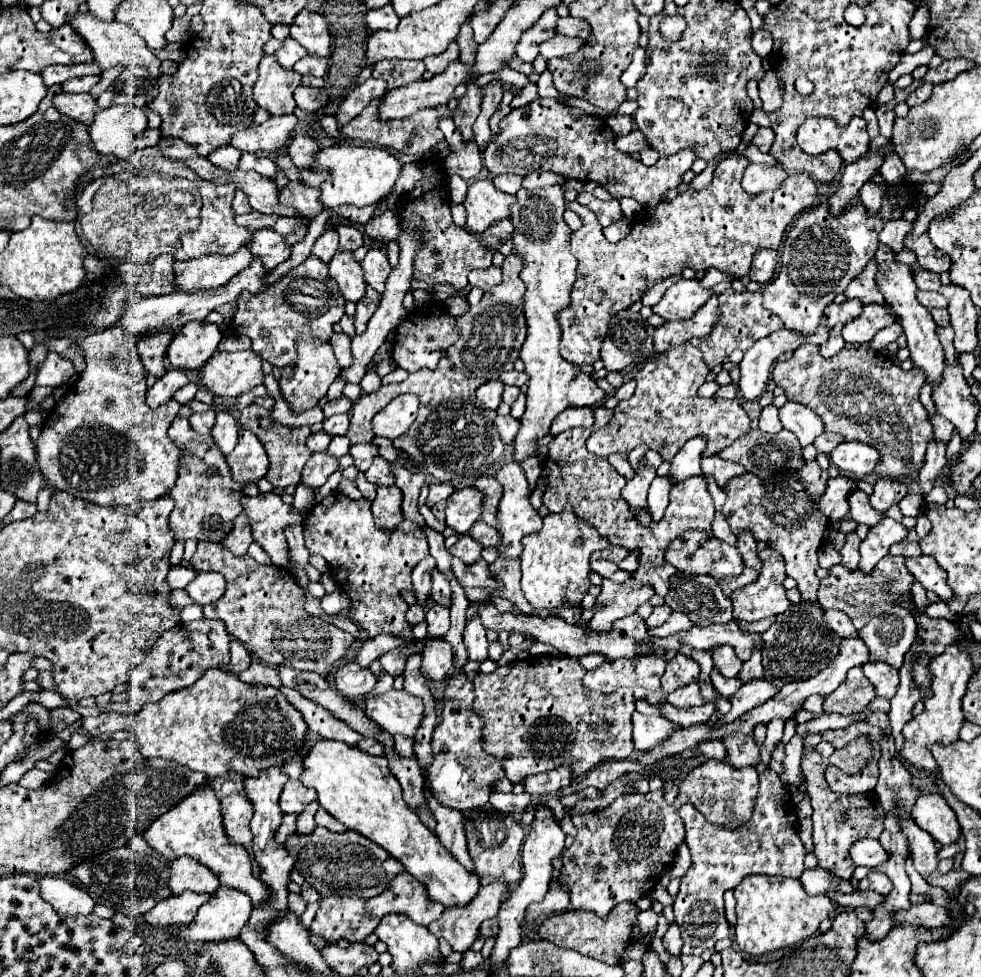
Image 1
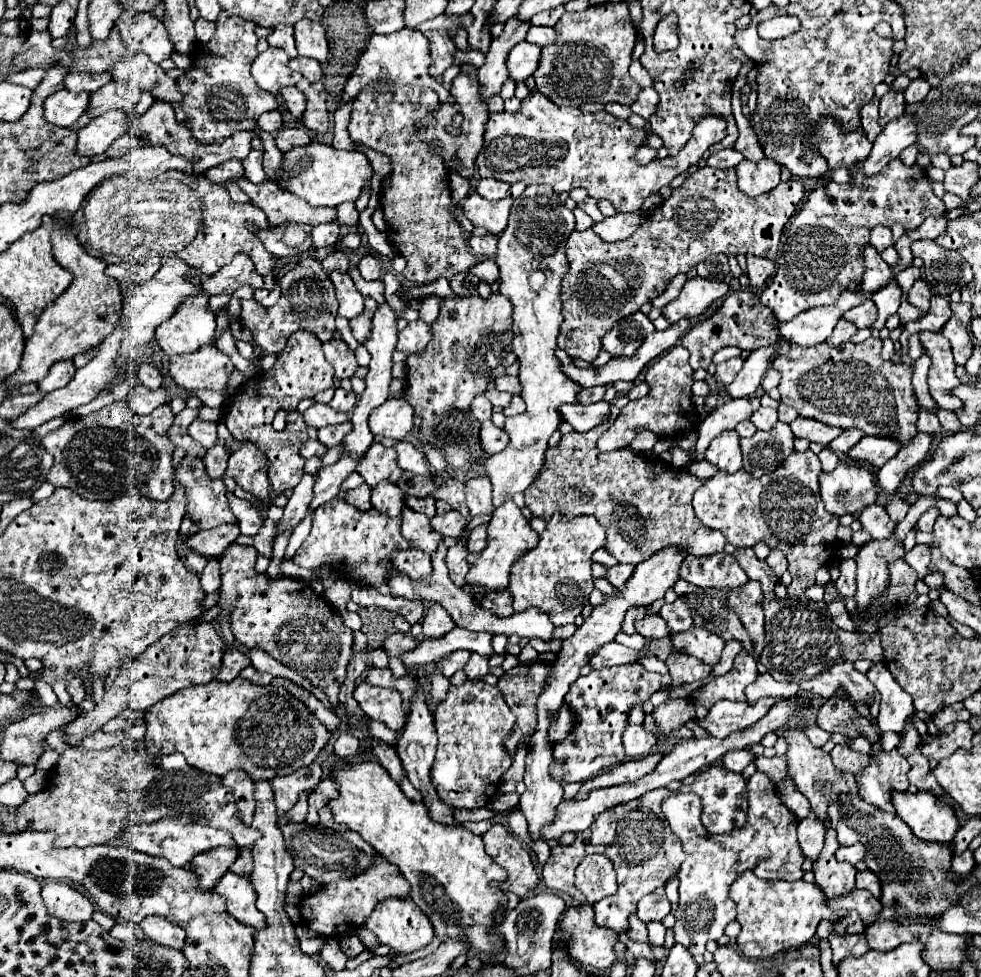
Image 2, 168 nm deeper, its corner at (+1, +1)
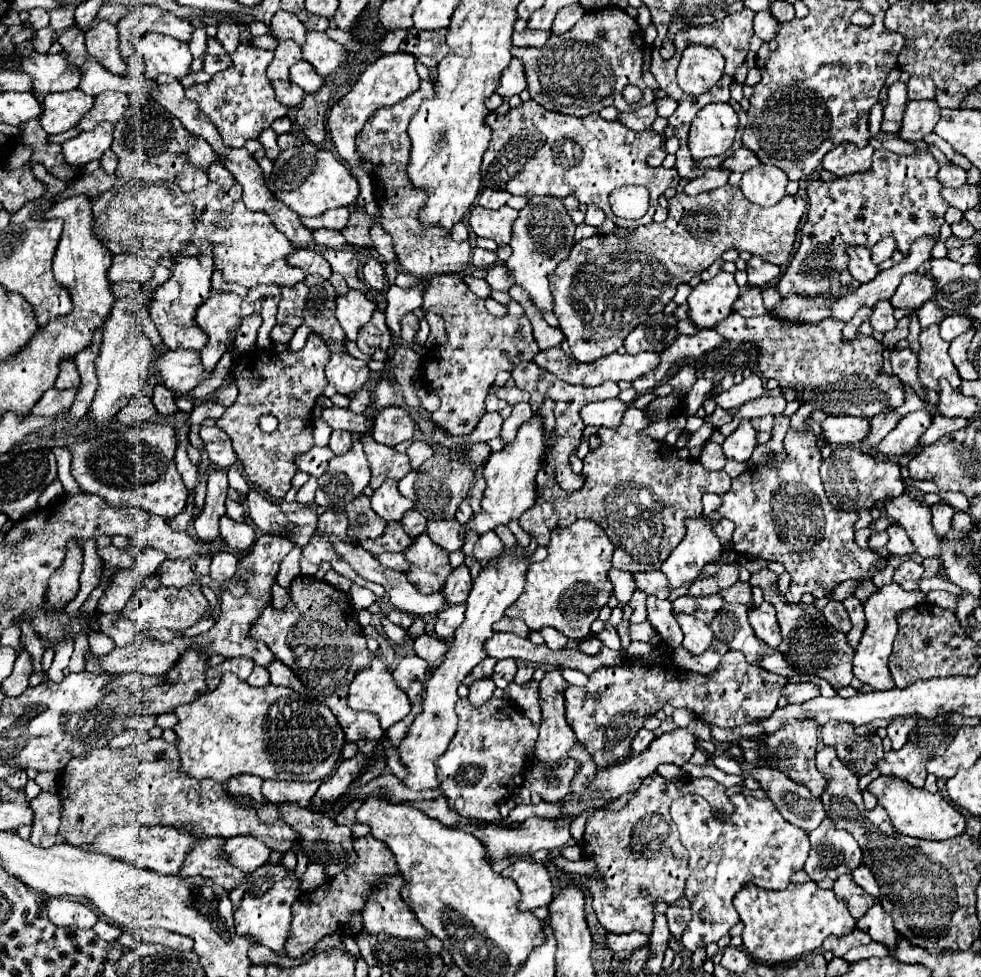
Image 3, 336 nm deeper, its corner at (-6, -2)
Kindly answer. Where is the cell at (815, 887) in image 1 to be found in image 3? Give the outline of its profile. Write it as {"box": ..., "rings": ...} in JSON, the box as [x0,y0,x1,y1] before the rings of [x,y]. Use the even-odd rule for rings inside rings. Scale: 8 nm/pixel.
{"box":[857,904,899,948],"rings":[[[875,904],[873,908],[869,908],[867,914],[861,920],[857,920],[857,928],[867,932],[871,940],[887,944],[887,948],[895,948],[895,940],[899,938],[899,934],[893,928],[891,916],[883,910],[881,904]]]}

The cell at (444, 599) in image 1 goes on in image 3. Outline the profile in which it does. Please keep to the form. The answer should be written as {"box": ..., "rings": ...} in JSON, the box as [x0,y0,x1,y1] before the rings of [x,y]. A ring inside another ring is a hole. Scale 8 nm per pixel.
{"box":[377,552,409,572],"rings":[[[383,552],[383,554],[377,556],[377,560],[385,568],[391,568],[391,570],[397,570],[397,572],[405,572],[409,568],[403,552]]]}

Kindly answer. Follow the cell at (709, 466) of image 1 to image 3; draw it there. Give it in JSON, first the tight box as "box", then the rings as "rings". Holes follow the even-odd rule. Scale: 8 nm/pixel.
{"box":[723,420,757,462],"rings":[[[743,420],[743,424],[739,424],[731,436],[727,436],[723,452],[727,458],[733,458],[737,462],[747,462],[755,446],[757,446],[757,432],[747,420]]]}

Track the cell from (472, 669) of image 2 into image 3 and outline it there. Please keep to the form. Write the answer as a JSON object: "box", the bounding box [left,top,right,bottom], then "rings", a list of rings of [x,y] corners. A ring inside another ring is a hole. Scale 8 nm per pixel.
{"box":[469,678,495,706],"rings":[[[485,678],[485,680],[477,680],[469,686],[469,702],[471,706],[481,706],[485,704],[491,696],[493,696],[493,690],[495,690],[495,684],[491,678]]]}

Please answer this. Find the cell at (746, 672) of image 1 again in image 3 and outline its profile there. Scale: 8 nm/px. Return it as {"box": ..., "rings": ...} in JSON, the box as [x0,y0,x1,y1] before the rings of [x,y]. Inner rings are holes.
{"box":[749,602,781,648],"rings":[[[763,602],[761,606],[749,610],[749,624],[755,630],[757,638],[761,638],[767,646],[777,648],[781,640],[781,630],[779,622],[775,616],[775,608],[769,602]]]}

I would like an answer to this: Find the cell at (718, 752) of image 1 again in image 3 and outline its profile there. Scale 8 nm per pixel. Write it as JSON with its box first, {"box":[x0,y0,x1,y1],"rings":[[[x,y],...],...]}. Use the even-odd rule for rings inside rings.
{"box":[753,766,827,832],"rings":[[[761,766],[753,770],[753,778],[767,792],[767,798],[775,802],[779,814],[805,832],[811,832],[827,818],[821,800],[811,796],[801,784],[789,780],[781,770]]]}

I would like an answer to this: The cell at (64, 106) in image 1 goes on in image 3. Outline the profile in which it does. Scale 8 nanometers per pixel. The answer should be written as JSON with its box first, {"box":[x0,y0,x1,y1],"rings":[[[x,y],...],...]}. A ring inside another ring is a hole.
{"box":[39,88,93,134],"rings":[[[79,88],[71,92],[49,94],[45,98],[45,108],[39,116],[41,128],[47,134],[59,134],[73,128],[79,118],[93,106],[93,96],[87,96]]]}

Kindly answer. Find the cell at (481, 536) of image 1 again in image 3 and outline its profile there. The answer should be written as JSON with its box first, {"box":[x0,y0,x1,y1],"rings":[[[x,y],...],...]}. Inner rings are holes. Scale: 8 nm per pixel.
{"box":[473,532,503,562],"rings":[[[487,532],[479,538],[479,542],[475,544],[475,550],[473,550],[475,558],[481,562],[481,560],[491,560],[495,556],[501,556],[503,554],[503,542],[499,540],[499,536],[495,532]]]}

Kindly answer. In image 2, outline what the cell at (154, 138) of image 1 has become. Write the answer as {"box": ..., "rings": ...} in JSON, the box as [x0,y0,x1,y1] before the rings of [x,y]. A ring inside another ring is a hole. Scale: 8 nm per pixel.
{"box":[106,133,132,157],"rings":[[[124,133],[120,139],[114,141],[114,145],[106,151],[106,155],[108,155],[108,157],[120,157],[120,155],[128,153],[128,151],[130,151],[130,143],[132,143],[132,135]]]}

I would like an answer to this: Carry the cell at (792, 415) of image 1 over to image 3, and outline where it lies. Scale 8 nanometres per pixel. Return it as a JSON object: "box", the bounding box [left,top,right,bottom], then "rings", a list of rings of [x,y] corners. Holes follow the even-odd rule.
{"box":[823,416,871,444],"rings":[[[829,416],[823,424],[823,434],[827,436],[827,444],[859,444],[869,434],[871,420],[863,416]]]}

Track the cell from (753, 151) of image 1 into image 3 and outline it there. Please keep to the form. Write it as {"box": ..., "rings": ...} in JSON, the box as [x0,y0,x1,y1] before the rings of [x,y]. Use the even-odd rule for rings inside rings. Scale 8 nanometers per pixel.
{"box":[683,170,729,194],"rings":[[[707,170],[701,178],[695,178],[695,180],[689,180],[683,188],[687,194],[703,194],[703,192],[709,192],[709,190],[715,190],[715,188],[721,188],[721,184],[727,184],[727,178],[729,178],[729,172],[725,170]]]}

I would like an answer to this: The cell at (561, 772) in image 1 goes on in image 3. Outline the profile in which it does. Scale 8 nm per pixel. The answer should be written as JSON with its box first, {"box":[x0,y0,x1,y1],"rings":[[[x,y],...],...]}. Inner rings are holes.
{"box":[563,648,789,770],"rings":[[[653,648],[649,658],[625,660],[617,668],[599,668],[589,674],[589,682],[585,686],[569,684],[565,688],[563,696],[569,726],[577,734],[577,740],[589,750],[599,770],[631,756],[631,740],[635,738],[635,732],[639,732],[645,720],[655,716],[663,704],[687,708],[697,716],[705,714],[705,722],[719,728],[765,720],[777,708],[789,704],[781,692],[781,688],[787,686],[787,678],[759,666],[751,666],[741,652],[729,650],[721,658],[719,668],[709,674],[709,682],[705,686],[695,684],[691,678],[679,678],[677,672],[667,670],[657,660],[669,660],[669,652]]]}

